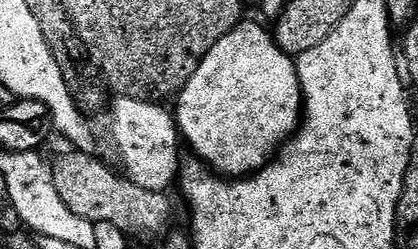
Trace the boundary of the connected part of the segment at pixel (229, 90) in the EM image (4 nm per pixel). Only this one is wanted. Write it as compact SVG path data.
M241 19L236 28L230 30L230 34L226 34L222 38L218 38L218 42L214 42L211 50L200 59L198 70L194 70L194 74L188 79L186 86L175 97L176 108L174 107L174 115L176 117L176 131L180 133L181 141L186 145L187 151L189 148L196 155L193 157L197 161L203 162L209 169L215 170L225 178L243 178L260 171L280 151L282 145L292 139L302 123L302 93L300 90L300 79L296 73L295 59L287 56L277 46L275 35L269 29L267 32L262 25L255 24L254 21L248 19Z

